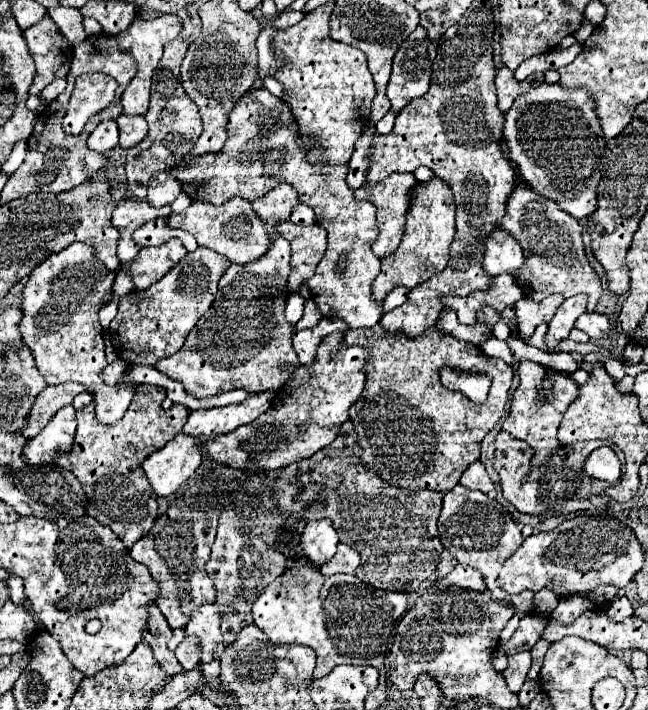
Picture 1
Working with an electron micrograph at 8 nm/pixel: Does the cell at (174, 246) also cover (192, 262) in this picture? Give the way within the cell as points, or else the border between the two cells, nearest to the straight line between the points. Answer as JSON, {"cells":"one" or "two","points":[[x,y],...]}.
{"cells":"two","points":[[135,290],[144,291],[157,281],[160,281],[188,252]]}

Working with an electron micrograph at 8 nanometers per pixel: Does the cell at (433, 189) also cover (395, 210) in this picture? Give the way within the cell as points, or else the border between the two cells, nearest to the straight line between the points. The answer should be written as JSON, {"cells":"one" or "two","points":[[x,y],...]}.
{"cells":"two","points":[[380,258],[391,256],[397,250],[397,247],[401,242],[402,234],[404,231],[405,217],[410,207],[409,193],[410,190],[418,182]]}

